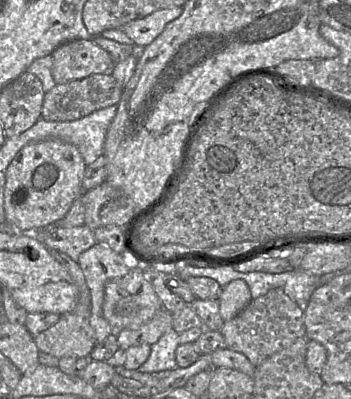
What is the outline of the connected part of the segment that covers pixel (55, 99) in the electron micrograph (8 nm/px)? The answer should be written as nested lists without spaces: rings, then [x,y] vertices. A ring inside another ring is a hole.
[[[93,74],[83,79],[56,84],[44,94],[41,118],[47,121],[72,121],[83,118],[96,110],[118,105],[123,88],[111,74]]]

